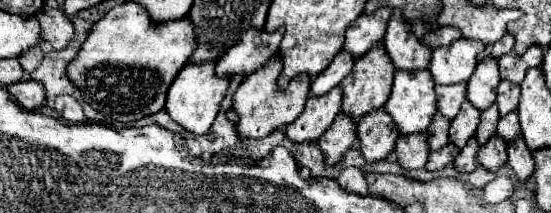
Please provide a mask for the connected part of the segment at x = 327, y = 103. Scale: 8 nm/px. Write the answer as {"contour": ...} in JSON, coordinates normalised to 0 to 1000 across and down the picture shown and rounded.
{"contour":[[[608,404],[590,451],[561,460],[546,545],[517,601],[528,667],[572,667],[619,516],[619,413]]]}

